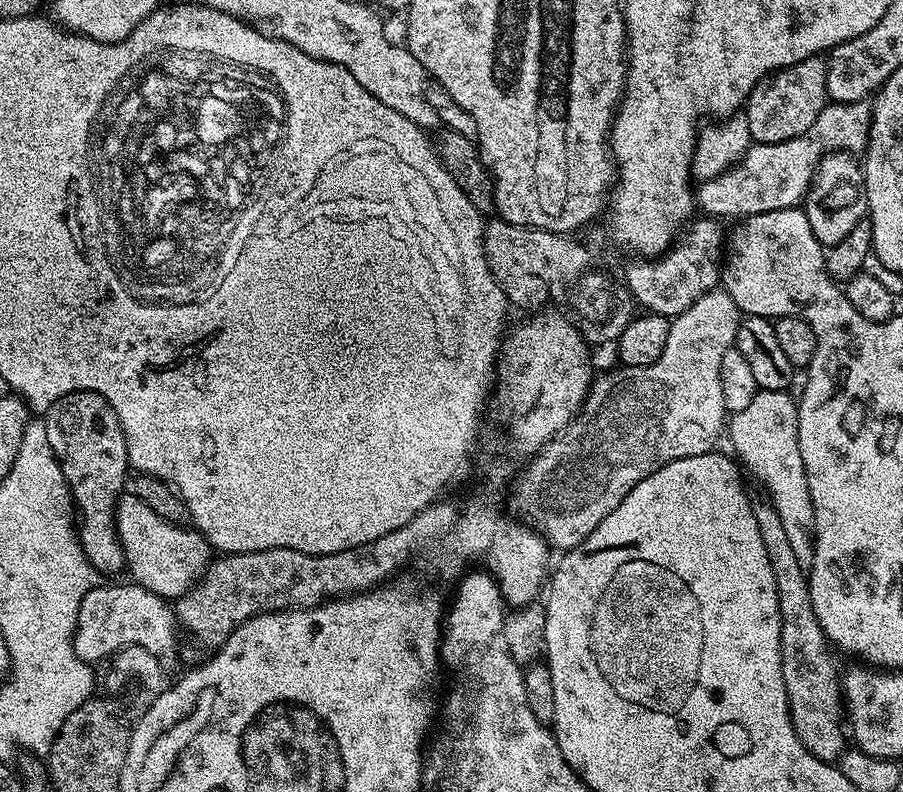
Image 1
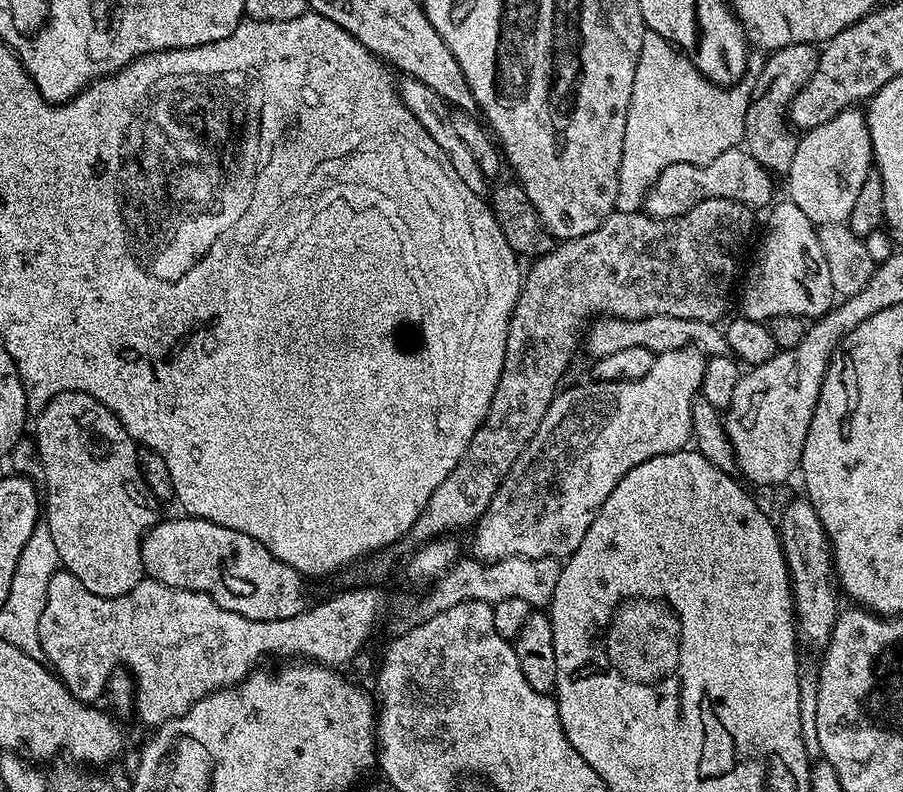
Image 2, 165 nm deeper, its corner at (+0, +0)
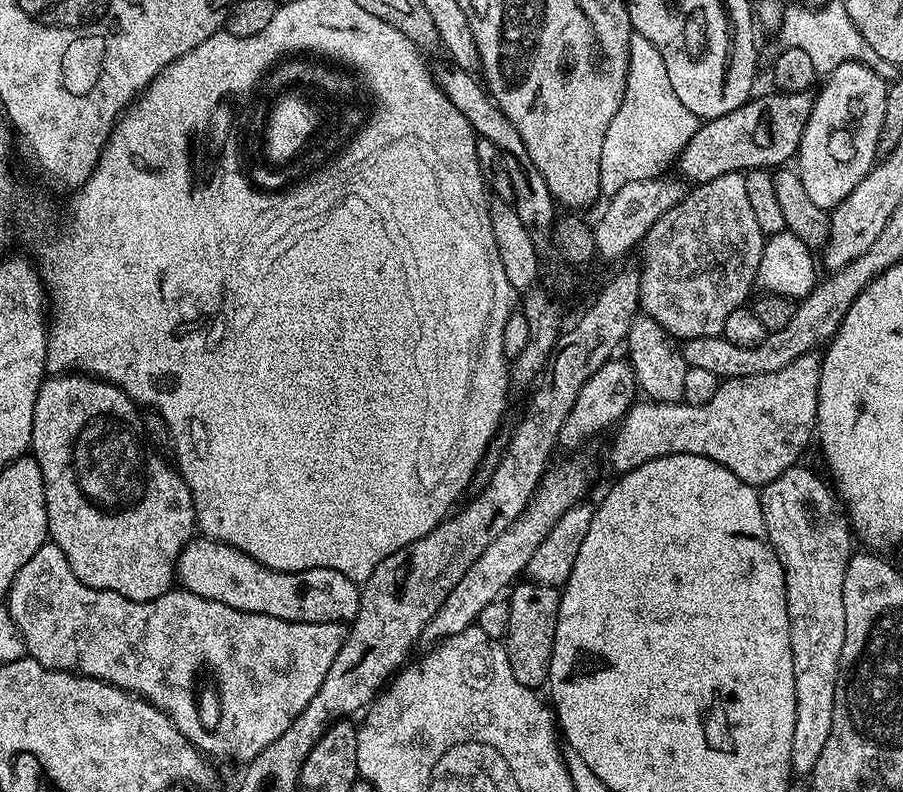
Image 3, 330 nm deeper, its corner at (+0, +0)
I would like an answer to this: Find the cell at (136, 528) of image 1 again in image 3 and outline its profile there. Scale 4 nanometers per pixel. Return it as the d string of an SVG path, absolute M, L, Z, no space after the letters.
M193 538L176 563L176 580L185 592L234 606L234 610L266 614L286 622L347 625L358 614L361 585L338 570L315 568L301 572L276 572L250 554L220 540Z

